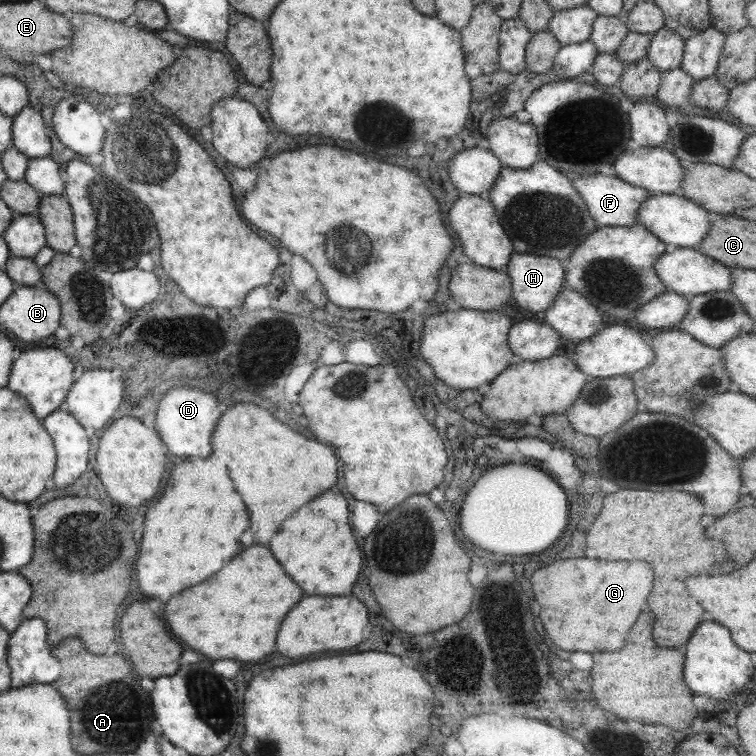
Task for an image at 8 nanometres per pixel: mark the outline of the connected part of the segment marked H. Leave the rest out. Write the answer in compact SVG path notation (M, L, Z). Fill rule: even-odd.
M515 252L511 253L503 271L511 284L511 298L517 306L529 312L541 312L551 306L561 290L565 274L561 262L556 258Z

